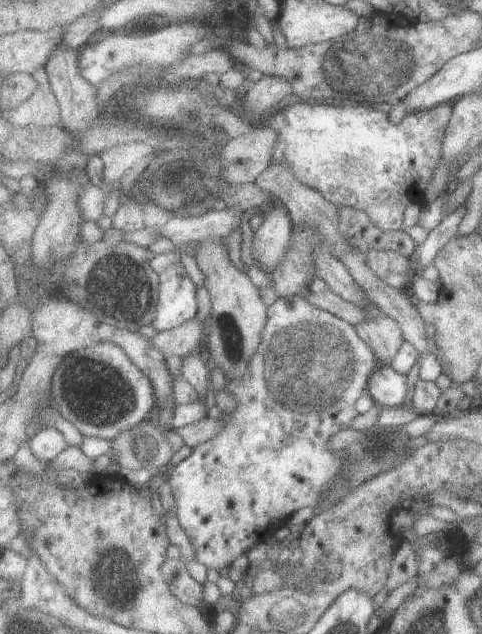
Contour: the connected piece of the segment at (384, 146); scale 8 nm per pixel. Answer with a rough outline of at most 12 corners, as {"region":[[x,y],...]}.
{"region":[[299,101],[264,125],[327,201],[404,229],[454,103],[401,123]]}

